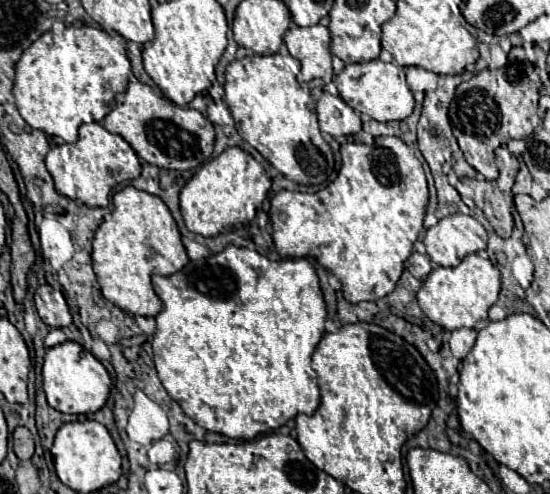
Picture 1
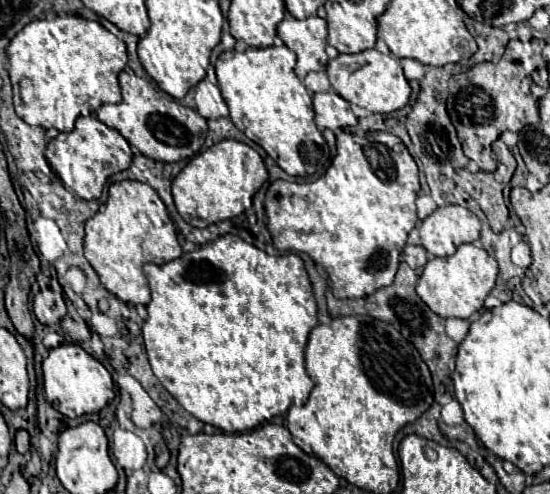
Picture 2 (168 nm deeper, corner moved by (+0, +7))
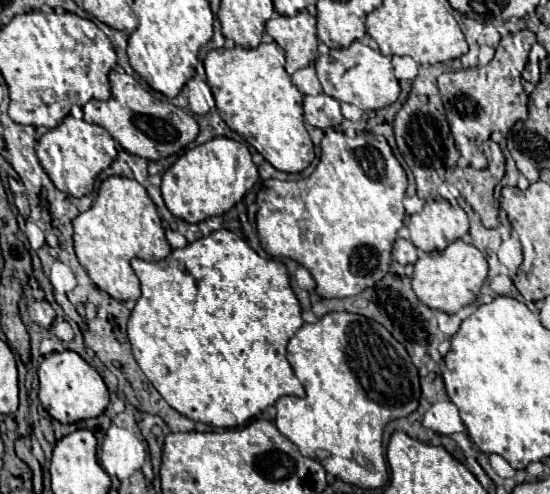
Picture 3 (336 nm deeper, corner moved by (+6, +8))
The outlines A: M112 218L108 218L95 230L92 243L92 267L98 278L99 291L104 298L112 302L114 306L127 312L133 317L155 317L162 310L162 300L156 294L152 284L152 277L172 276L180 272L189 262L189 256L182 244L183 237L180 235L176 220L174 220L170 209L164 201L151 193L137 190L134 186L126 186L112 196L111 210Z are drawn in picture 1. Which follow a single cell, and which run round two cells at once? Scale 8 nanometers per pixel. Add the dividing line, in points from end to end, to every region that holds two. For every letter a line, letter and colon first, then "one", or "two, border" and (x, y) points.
A: one

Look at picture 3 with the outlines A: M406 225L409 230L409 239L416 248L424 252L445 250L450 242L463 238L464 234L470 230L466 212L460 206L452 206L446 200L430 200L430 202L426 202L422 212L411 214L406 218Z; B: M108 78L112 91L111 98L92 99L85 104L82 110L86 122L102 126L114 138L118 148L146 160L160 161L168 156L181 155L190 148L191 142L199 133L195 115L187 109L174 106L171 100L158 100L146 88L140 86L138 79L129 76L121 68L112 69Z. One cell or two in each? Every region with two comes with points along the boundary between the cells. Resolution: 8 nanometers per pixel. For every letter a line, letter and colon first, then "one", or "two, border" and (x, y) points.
A: one
B: one

